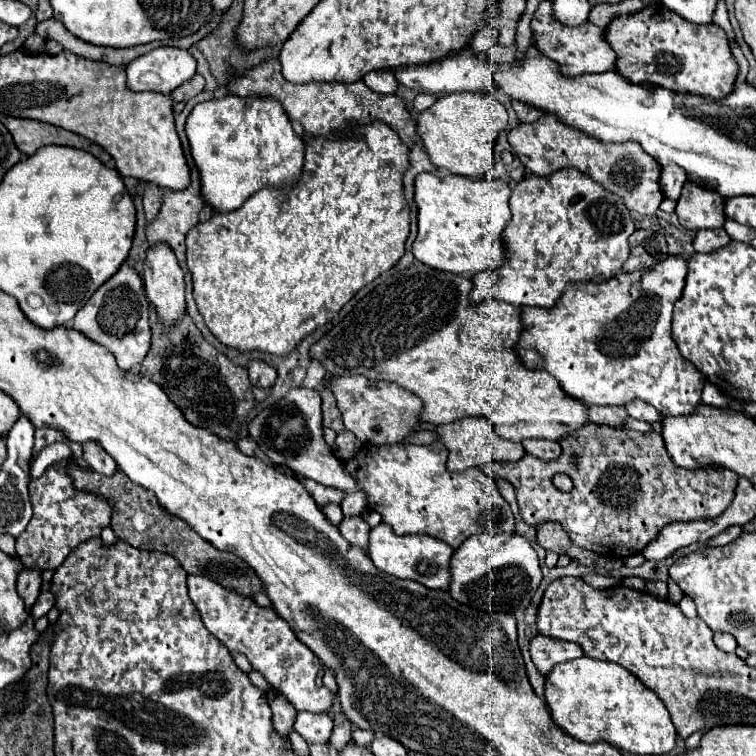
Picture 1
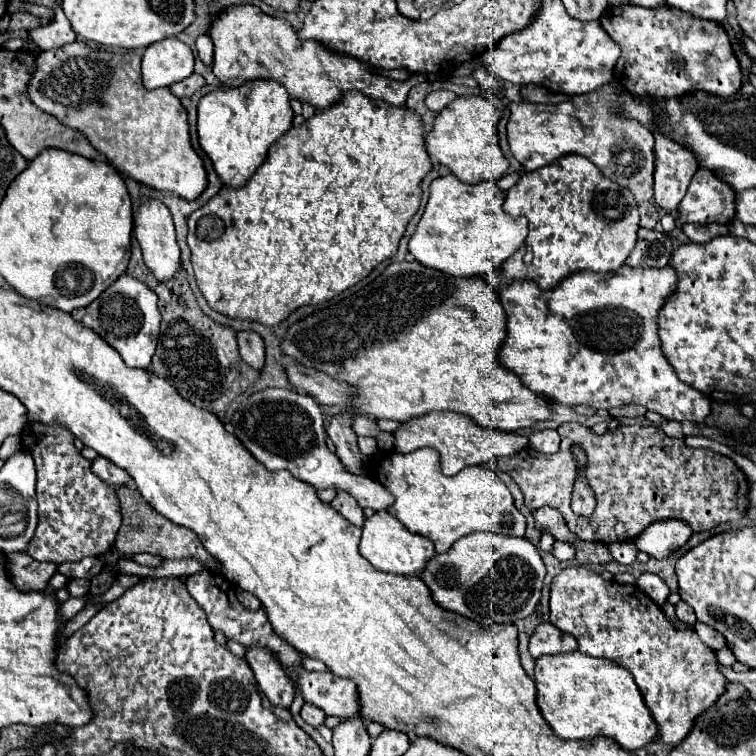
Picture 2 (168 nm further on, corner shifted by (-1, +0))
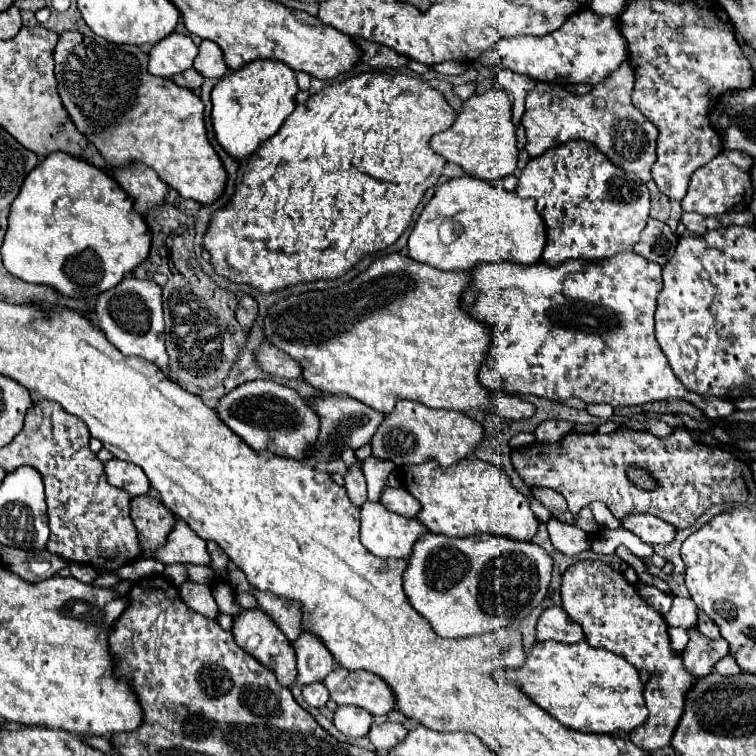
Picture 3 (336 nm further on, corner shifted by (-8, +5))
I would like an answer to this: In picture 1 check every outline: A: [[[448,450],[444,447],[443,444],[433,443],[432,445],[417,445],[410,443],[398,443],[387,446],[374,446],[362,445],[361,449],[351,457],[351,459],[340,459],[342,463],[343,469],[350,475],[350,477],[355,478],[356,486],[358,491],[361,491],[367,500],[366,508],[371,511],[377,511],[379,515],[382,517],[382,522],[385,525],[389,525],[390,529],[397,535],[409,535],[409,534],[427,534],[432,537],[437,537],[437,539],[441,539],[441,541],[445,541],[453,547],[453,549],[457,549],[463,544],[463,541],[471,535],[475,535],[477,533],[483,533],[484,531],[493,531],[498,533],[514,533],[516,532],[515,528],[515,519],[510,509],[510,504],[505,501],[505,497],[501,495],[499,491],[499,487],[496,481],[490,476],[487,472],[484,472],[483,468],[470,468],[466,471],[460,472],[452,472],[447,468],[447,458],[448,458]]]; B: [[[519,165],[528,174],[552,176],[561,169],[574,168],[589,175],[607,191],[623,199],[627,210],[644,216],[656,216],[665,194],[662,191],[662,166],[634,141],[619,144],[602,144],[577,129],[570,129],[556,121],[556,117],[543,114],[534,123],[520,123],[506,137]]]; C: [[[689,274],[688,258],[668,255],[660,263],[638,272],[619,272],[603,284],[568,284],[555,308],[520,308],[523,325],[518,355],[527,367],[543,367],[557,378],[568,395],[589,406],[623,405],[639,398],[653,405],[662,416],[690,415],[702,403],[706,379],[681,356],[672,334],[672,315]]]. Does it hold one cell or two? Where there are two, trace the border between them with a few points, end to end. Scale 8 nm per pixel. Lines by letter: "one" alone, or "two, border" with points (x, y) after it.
A: one
B: one
C: one

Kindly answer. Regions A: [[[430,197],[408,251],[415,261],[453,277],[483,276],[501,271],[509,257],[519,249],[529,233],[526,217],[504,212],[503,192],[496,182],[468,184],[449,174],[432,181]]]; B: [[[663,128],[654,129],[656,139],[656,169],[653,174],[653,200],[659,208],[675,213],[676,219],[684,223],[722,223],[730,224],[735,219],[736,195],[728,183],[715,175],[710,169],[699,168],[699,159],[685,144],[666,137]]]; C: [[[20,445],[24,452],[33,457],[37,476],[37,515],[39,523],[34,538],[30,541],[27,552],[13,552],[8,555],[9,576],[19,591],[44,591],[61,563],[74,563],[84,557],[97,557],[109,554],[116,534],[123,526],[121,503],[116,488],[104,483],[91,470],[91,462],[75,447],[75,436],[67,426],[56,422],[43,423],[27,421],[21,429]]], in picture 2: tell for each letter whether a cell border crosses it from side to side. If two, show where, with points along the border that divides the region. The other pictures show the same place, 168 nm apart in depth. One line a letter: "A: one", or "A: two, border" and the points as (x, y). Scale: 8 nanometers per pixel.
A: one
B: two, border (699, 168), (677, 204), (675, 213)
C: two, border (26, 552), (38, 560), (52, 560), (58, 564)

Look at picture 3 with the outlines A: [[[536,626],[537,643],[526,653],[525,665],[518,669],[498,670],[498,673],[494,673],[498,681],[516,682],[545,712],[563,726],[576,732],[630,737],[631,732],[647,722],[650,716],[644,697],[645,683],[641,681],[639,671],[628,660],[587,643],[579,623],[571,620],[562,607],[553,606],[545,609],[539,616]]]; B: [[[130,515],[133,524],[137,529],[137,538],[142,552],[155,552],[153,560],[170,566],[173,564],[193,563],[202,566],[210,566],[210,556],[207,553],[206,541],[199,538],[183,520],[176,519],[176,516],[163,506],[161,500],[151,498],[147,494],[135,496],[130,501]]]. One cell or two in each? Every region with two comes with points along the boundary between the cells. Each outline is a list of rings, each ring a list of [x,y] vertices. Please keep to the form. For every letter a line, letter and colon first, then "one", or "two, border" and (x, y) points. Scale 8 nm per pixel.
A: two, border (584, 639), (571, 643), (553, 640), (537, 642)
B: two, border (176, 519), (166, 537), (165, 543), (154, 551)

